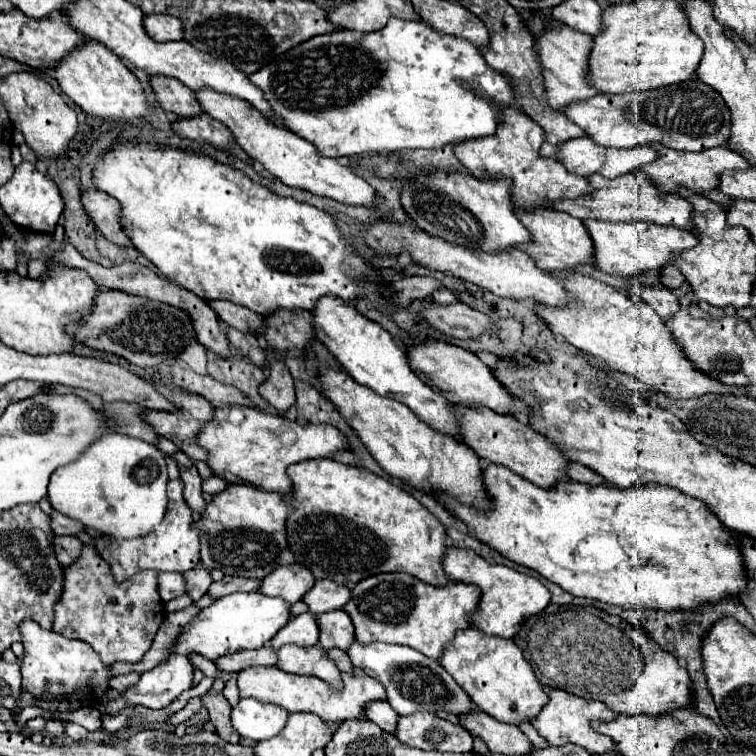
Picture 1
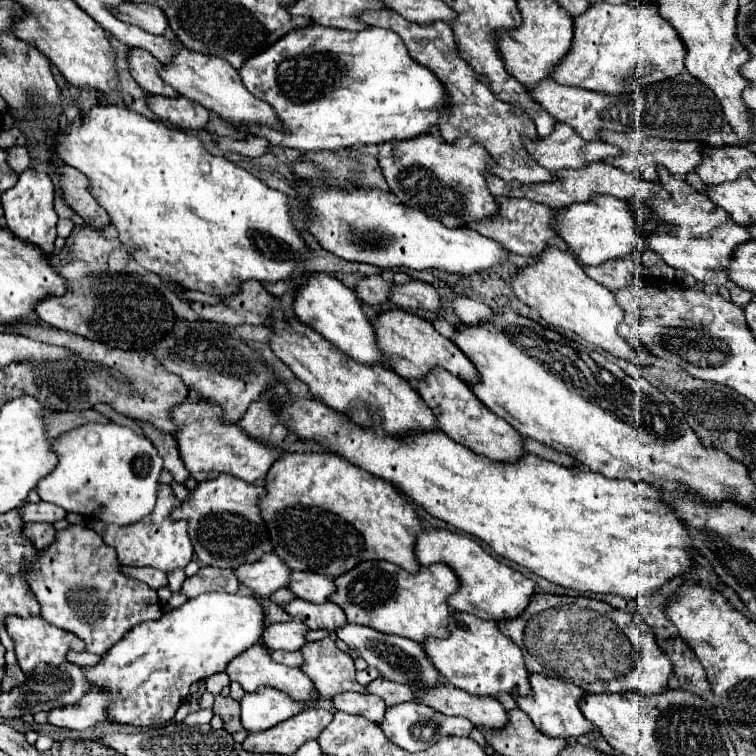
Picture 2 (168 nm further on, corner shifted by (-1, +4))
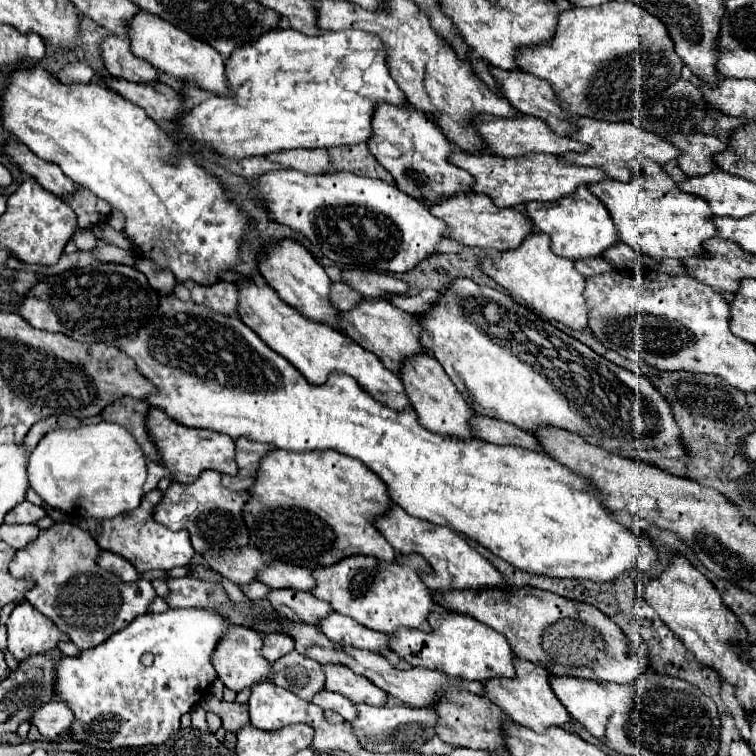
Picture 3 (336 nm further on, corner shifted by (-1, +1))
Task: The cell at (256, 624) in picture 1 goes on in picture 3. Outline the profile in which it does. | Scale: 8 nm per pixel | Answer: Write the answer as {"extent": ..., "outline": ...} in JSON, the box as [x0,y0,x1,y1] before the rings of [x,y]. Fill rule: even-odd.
{"extent":[53,608,227,750],"outline":[[[169,608],[163,614],[137,616],[119,634],[95,648],[83,650],[79,656],[61,656],[55,666],[53,688],[57,698],[65,702],[75,716],[69,736],[75,742],[101,750],[165,744],[173,734],[177,734],[179,718],[207,694],[207,688],[215,678],[211,652],[215,650],[215,644],[219,642],[219,636],[223,636],[225,628],[227,622],[209,610]],[[145,654],[151,654],[153,662],[143,662]]]}

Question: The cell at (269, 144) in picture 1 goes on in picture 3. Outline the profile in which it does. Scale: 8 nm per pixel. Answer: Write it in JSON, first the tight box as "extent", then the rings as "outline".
{"extent":[127,10,231,96],"outline":[[[141,10],[129,22],[127,40],[131,44],[131,52],[135,56],[147,60],[157,70],[161,70],[177,80],[183,80],[183,82],[193,80],[201,88],[207,88],[215,94],[223,94],[223,96],[231,94],[231,90],[227,88],[227,80],[225,80],[225,62],[219,56],[219,52],[215,52],[215,48],[211,48],[209,44],[195,40],[191,34],[169,24],[167,20],[161,20],[159,16]]]}

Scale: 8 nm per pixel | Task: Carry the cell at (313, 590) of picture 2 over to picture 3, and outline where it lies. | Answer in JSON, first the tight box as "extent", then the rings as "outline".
{"extent":[257,560,315,590],"outline":[[[273,560],[265,564],[257,576],[259,582],[267,584],[269,588],[297,588],[297,590],[311,590],[315,586],[315,578],[307,568],[295,568],[293,564],[283,564]]]}

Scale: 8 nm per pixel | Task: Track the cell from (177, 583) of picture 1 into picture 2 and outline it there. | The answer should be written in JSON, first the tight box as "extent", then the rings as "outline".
{"extent":[123,569,167,589],"outline":[[[123,569],[123,573],[127,573],[129,577],[135,577],[147,585],[151,585],[153,589],[159,589],[159,587],[167,587],[167,573],[159,571],[159,569]]]}

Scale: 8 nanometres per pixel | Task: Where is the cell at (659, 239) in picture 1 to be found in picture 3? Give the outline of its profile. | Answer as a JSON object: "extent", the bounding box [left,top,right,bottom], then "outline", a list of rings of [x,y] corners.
{"extent":[523,186,617,260],"outline":[[[579,186],[571,196],[565,196],[555,204],[527,202],[523,206],[523,212],[533,222],[533,226],[537,226],[541,232],[551,236],[553,252],[569,260],[597,258],[603,254],[605,248],[617,242],[617,230],[613,220],[609,218],[607,208],[585,186]]]}

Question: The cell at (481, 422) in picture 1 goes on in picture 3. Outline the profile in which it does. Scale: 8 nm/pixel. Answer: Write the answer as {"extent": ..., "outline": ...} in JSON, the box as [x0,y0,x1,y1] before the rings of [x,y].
{"extent":[399,352,473,438],"outline":[[[421,352],[417,356],[409,356],[403,360],[403,368],[399,370],[399,378],[405,386],[407,398],[411,402],[411,408],[417,414],[419,424],[429,428],[431,432],[443,434],[443,436],[457,436],[457,438],[471,438],[471,426],[469,418],[473,414],[471,406],[463,400],[463,396],[457,392],[455,384],[445,374],[443,366],[429,356],[427,352]]]}

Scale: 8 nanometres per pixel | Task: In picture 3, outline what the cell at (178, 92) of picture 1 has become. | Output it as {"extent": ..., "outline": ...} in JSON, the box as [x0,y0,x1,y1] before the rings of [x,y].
{"extent":[99,36,157,84],"outline":[[[107,36],[101,40],[99,50],[103,64],[111,76],[139,84],[151,84],[157,80],[155,68],[151,68],[151,64],[147,64],[143,58],[131,54],[129,40]]]}

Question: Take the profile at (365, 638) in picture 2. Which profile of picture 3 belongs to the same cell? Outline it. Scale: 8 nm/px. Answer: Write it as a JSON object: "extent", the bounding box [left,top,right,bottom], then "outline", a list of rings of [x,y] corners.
{"extent":[319,612,389,654],"outline":[[[331,612],[329,616],[321,618],[319,628],[329,640],[335,640],[339,644],[351,644],[355,648],[371,650],[377,654],[383,654],[389,650],[387,648],[387,642],[389,642],[387,634],[369,630],[369,628],[357,624],[353,618],[347,618],[339,612]]]}

